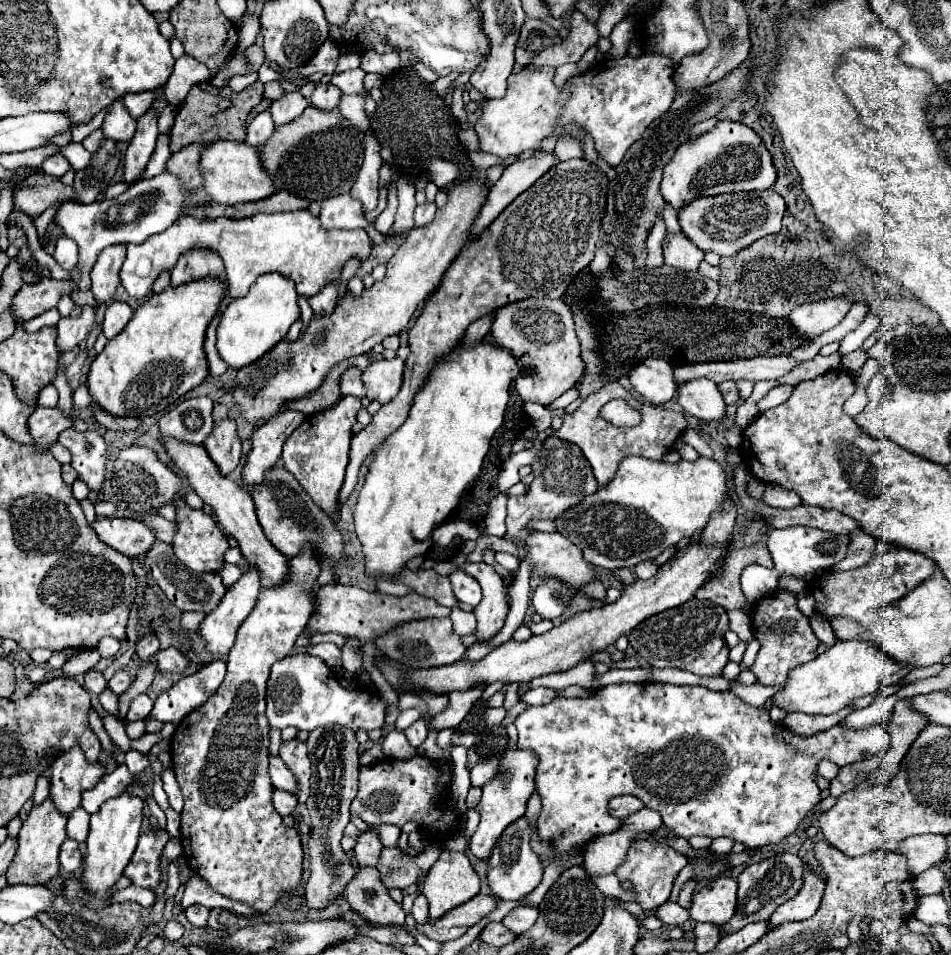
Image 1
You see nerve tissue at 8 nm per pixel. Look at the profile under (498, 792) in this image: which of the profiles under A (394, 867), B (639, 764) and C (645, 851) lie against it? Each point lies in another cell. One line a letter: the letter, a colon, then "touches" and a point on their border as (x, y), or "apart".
A: apart
B: touches (537, 763)
C: apart

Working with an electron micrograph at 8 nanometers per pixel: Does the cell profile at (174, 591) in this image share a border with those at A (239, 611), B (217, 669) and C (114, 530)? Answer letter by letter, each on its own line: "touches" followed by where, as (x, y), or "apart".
A: touches (218, 602)
B: apart
C: touches (150, 548)

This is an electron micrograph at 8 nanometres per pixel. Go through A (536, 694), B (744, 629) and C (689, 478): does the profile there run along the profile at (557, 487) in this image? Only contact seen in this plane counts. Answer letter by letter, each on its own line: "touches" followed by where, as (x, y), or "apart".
A: apart
B: apart
C: touches (576, 503)

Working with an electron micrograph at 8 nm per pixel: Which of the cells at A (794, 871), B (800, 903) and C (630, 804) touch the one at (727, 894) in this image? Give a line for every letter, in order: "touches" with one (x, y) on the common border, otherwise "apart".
A: touches (736, 903)
B: apart
C: apart

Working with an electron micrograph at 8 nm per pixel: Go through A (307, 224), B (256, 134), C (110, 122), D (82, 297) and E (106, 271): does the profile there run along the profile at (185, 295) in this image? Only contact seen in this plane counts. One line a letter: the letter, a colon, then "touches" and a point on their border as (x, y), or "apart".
A: touches (227, 286)
B: apart
C: apart
D: apart
E: apart

